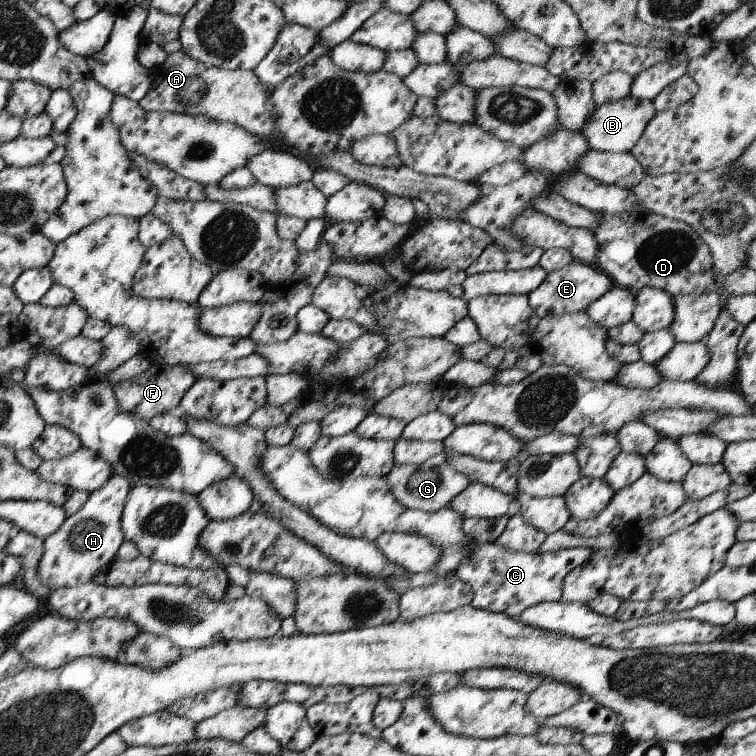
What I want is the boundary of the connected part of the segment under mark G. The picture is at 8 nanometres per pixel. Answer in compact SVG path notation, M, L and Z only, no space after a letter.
M445 450L427 458L421 465L417 465L415 470L407 476L407 484L403 484L403 466L393 465L393 468L384 477L387 486L389 486L389 492L401 506L427 512L447 508L449 502L457 494L461 494L470 483L465 474L453 470L453 467L447 461Z

